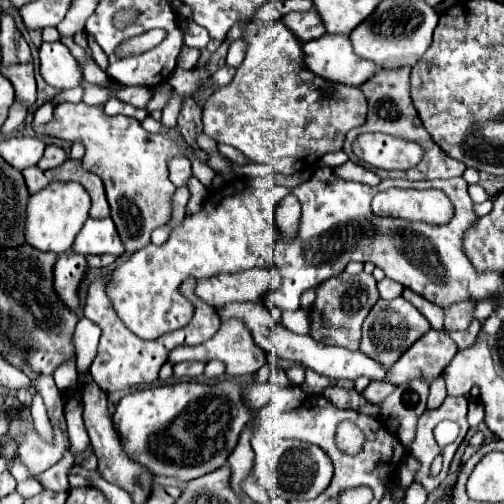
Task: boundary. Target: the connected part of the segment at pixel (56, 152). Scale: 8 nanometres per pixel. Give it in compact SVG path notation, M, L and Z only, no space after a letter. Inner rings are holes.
M51 144L51 146L45 148L45 154L43 154L43 158L37 162L37 166L39 166L41 170L51 170L51 168L59 166L59 164L65 162L65 160L67 160L67 154L65 154L59 146Z

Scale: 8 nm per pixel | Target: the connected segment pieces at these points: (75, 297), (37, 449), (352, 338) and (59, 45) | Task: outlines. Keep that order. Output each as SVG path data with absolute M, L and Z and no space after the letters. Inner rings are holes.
M65 252L55 264L55 290L71 310L79 306L79 284L85 278L89 266L81 254Z
M55 428L55 444L47 444L39 438L39 434L35 430L29 430L23 436L23 442L19 446L19 460L23 466L27 466L31 476L39 476L41 472L45 472L47 468L51 468L65 450L65 434L59 432Z
M343 272L335 278L329 278L327 282L317 286L317 298L309 310L309 336L323 344L359 350L361 324L377 300L377 282L371 274L361 272L357 276L351 276Z
M43 42L39 48L41 76L57 90L75 88L81 82L81 70L63 42Z

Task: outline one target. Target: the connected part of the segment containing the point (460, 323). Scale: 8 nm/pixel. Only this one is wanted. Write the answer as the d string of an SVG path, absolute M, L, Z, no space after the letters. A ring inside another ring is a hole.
M473 300L447 306L445 308L445 330L447 332L465 330L473 320L473 306L475 306Z

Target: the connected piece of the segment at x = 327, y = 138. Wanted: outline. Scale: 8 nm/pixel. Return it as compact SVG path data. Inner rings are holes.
M247 22L243 38L249 44L245 60L237 68L233 80L207 98L203 106L203 130L213 140L229 144L241 150L249 160L257 164L269 164L275 168L275 172L281 174L299 172L307 166L317 164L323 154L341 150L345 134L351 128L357 128L365 122L367 100L363 92L359 88L335 84L311 74L303 66L301 42L281 22L271 24Z

